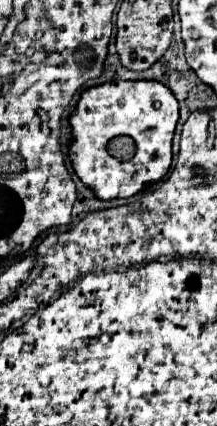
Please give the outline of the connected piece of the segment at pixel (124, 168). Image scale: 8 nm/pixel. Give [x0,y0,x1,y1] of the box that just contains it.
[70,79,178,199]

